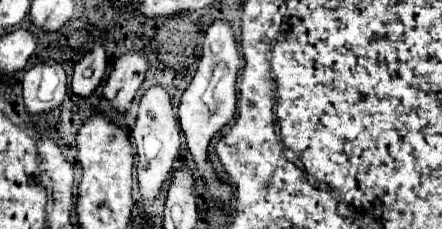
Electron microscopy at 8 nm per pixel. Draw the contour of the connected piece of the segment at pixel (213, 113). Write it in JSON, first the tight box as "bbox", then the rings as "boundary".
{"bbox":[179,19,241,207],"boundary":[[[217,19],[209,25],[203,41],[203,55],[199,59],[197,73],[193,75],[191,85],[181,97],[179,105],[179,123],[187,139],[187,147],[197,163],[197,171],[201,173],[201,179],[207,185],[207,195],[219,201],[219,207],[229,207],[231,199],[231,189],[229,185],[221,183],[211,169],[211,163],[207,159],[207,149],[211,139],[233,119],[235,109],[237,109],[237,73],[241,69],[241,53],[237,45],[237,37],[231,29],[231,25],[225,19]]]}

